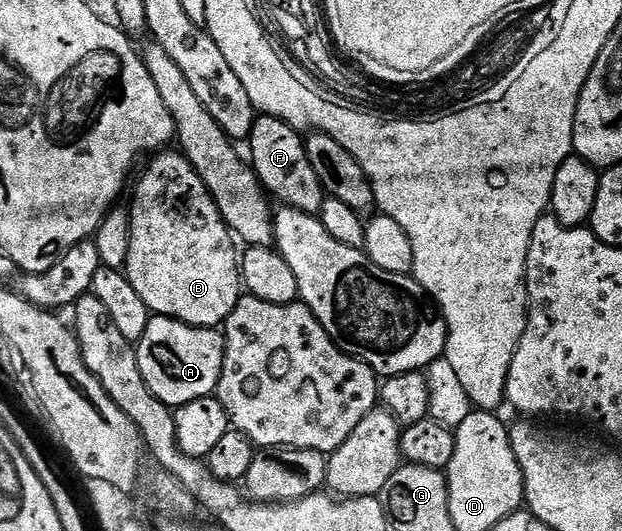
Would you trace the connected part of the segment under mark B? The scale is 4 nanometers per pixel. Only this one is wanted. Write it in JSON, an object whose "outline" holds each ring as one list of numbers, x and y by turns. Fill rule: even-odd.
{"outline":[[161,152,137,182,133,206,128,207,131,220,131,252,123,273,131,280,131,288,139,292,143,304,154,315,174,318,189,326,220,327,231,316,235,304,243,297,238,243,223,220,215,200,184,154]]}

